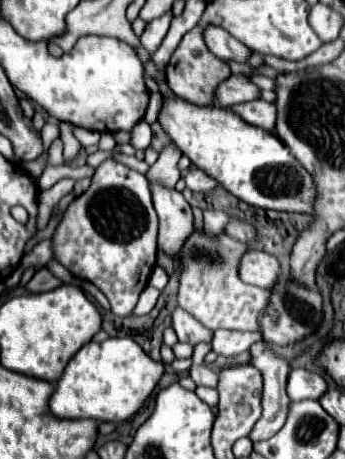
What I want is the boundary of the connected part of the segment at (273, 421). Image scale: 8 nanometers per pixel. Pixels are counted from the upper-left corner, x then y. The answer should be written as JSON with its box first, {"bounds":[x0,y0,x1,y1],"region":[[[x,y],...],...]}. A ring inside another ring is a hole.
{"bounds":[250,340,290,440],"region":[[[260,340],[250,346],[252,364],[264,376],[264,392],[262,392],[262,418],[250,432],[250,440],[264,440],[274,436],[288,418],[290,398],[286,394],[286,378],[290,374],[290,364],[286,358],[276,354],[266,340]]]}

